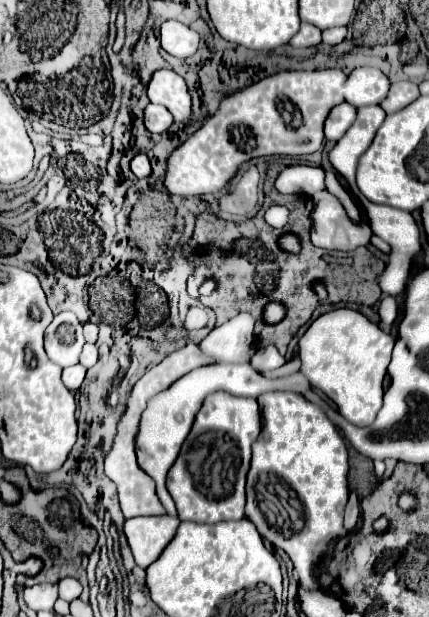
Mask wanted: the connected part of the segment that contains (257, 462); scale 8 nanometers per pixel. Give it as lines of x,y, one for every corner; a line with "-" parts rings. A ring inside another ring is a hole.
266,392
256,400
260,404
264,426
258,440
252,444
252,460
246,482
246,518
256,524
264,540
276,548
282,548
290,556
300,582
304,586
312,586
320,570
320,560
328,556
336,536
346,536
342,516
348,500
348,450
344,438
322,412
322,408
308,402
306,398
294,392
-
262,472
270,472
286,480
290,488
296,490
306,512
306,524
302,532
286,538
266,524
266,518
256,504
254,492
256,480
262,476

